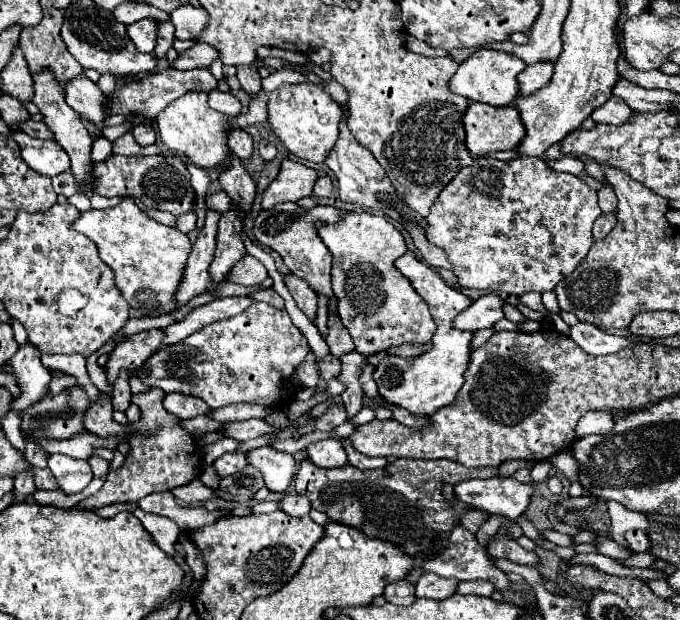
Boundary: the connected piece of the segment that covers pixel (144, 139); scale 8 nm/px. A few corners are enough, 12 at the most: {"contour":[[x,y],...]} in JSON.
{"contour":[[136,126],[132,134],[140,146],[156,142],[152,126]]}

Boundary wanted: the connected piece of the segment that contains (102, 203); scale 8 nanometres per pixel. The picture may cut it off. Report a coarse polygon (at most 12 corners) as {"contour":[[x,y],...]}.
{"contour":[[95,191],[86,193],[93,209],[116,206],[123,197],[106,198]]}

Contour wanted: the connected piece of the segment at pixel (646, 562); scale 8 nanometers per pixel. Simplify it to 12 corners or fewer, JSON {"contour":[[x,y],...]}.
{"contour":[[650,552],[632,554],[626,566],[650,568],[654,564],[654,556]]}

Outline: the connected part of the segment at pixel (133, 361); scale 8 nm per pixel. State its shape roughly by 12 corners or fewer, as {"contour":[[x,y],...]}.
{"contour":[[158,328],[124,338],[104,364],[112,386],[122,370],[140,368],[156,344]]}

